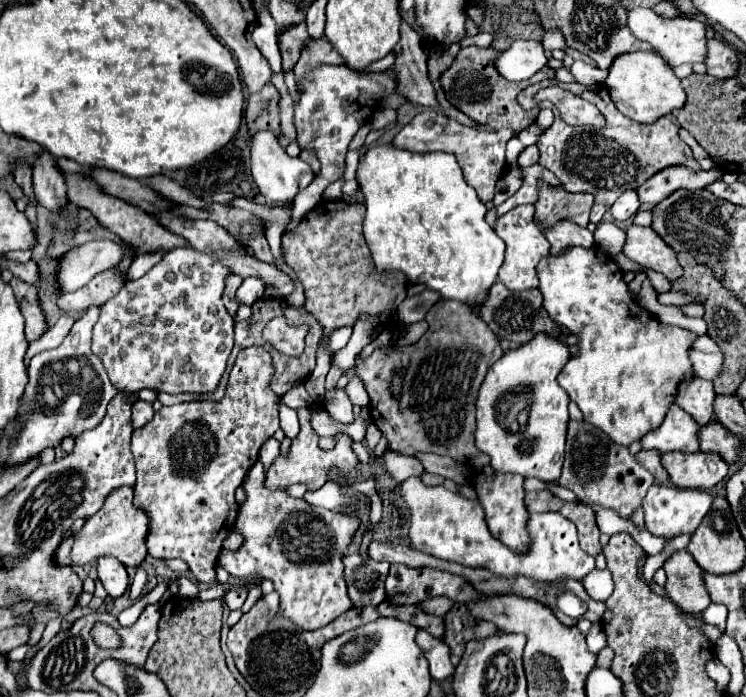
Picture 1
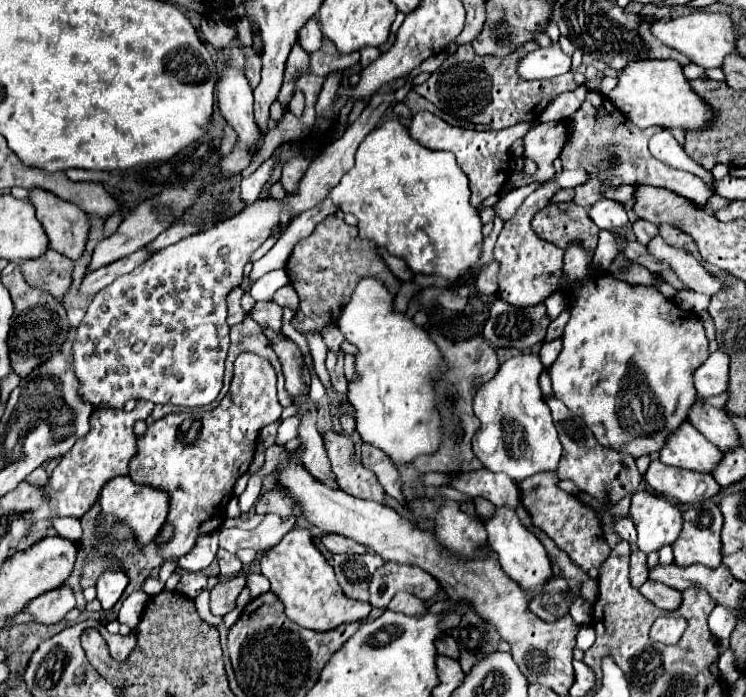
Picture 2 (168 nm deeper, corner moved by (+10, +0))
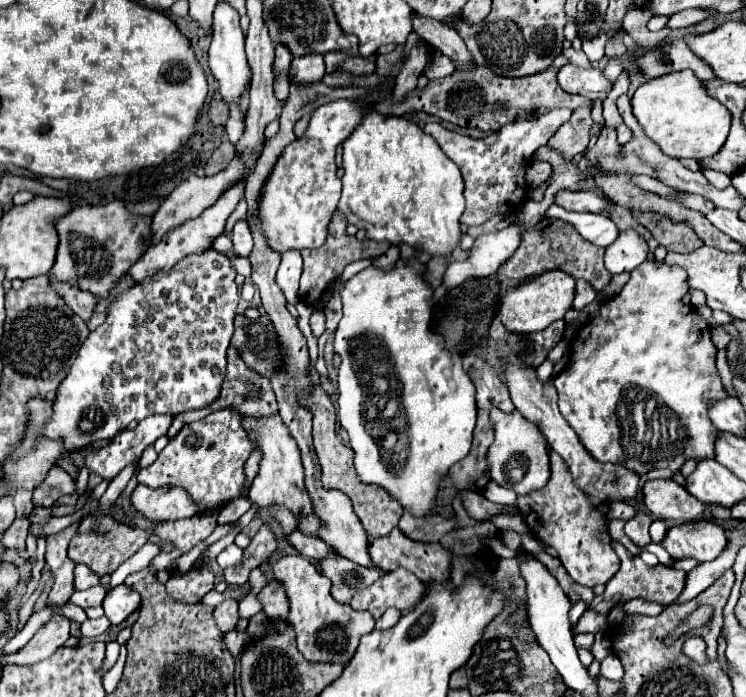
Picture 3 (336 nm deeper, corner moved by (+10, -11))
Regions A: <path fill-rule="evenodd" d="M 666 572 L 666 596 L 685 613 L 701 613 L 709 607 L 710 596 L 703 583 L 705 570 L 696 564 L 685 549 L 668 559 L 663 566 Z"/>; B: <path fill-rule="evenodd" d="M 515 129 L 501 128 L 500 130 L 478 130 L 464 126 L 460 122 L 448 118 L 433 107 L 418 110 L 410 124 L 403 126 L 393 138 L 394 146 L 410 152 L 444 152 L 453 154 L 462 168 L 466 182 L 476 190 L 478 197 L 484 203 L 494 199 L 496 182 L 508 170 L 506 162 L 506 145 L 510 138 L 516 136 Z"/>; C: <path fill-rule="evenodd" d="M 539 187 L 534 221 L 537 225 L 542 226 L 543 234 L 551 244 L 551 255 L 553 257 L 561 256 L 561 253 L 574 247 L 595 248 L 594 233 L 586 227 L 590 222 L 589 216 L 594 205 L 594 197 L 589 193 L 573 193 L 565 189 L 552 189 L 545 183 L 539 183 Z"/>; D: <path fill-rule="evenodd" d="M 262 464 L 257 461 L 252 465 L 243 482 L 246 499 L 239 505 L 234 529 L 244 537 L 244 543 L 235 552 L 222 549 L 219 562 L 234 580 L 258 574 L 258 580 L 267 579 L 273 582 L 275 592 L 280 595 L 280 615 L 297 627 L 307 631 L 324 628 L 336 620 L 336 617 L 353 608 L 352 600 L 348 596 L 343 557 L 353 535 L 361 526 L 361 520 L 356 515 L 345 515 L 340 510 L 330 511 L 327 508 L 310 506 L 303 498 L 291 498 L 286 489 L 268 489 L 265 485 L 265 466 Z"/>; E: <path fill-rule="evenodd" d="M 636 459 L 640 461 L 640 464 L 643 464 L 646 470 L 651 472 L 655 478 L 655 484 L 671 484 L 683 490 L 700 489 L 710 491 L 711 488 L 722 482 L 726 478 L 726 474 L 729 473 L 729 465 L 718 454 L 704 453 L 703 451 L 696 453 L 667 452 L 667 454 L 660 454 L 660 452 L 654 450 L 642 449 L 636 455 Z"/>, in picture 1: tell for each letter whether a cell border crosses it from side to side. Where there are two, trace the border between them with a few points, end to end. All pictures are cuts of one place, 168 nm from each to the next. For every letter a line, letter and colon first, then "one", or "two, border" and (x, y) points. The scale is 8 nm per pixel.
A: one
B: one
C: two, border (585, 227), (571, 219), (562, 219), (550, 227), (542, 229)
D: one
E: two, border (661, 454), (661, 466), (667, 474), (669, 483)

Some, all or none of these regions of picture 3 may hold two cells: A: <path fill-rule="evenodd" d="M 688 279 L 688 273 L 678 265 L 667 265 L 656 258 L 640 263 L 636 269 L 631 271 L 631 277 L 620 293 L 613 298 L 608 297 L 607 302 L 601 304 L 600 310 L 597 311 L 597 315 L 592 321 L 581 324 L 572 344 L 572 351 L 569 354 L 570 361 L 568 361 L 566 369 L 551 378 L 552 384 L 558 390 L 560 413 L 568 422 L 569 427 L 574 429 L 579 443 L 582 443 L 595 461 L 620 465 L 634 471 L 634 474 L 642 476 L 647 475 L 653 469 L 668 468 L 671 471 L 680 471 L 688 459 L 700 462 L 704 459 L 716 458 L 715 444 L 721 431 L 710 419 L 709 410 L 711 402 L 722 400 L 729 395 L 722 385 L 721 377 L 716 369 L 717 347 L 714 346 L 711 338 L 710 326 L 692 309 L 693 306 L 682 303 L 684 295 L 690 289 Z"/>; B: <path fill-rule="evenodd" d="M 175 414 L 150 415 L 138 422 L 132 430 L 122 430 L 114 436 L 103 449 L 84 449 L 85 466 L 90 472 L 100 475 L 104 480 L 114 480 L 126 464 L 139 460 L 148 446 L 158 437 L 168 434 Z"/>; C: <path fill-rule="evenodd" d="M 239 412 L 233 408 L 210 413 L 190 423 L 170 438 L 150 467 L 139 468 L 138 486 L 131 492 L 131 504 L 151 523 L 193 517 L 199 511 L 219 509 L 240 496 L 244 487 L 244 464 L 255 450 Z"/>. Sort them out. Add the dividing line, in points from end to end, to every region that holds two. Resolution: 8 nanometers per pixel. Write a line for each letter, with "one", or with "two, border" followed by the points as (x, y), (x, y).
A: one
B: one
C: two, border (139, 483), (141, 482), (153, 487), (166, 484), (181, 486), (196, 503), (199, 510)

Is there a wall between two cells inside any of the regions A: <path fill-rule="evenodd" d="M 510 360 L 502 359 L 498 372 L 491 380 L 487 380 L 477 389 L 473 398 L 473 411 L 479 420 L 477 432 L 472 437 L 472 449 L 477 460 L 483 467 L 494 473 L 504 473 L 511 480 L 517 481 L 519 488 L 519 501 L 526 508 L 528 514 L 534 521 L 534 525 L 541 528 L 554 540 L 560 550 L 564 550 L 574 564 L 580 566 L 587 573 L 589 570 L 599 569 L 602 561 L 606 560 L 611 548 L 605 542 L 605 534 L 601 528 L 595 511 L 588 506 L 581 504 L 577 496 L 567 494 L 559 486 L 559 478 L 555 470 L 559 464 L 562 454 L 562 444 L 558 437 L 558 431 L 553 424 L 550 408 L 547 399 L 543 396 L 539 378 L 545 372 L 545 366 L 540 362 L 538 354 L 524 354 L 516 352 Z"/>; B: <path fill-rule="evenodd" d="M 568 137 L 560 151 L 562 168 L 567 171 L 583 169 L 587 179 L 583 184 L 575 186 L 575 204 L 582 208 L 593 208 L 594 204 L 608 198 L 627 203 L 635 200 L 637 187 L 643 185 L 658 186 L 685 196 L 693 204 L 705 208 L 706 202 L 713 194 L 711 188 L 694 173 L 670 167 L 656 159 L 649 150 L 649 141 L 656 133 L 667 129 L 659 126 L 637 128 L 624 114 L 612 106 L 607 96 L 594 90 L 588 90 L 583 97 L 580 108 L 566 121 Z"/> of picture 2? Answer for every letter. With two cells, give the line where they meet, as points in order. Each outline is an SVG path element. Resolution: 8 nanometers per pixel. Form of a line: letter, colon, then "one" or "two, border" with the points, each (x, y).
A: two, border (554, 471), (535, 473), (517, 483)
B: two, border (636, 187), (627, 183), (610, 186), (604, 192), (605, 197)

